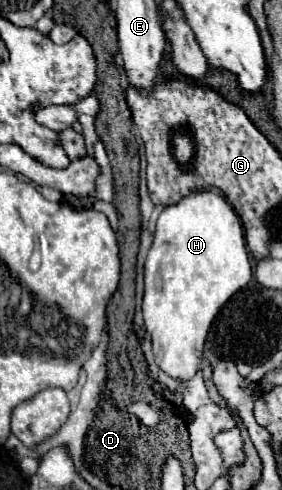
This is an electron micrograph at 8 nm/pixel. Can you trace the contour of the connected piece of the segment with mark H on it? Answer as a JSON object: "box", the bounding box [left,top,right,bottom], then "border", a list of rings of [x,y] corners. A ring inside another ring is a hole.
{"box":[142,191,252,379],"border":[[[192,191],[176,205],[168,205],[160,213],[154,243],[148,251],[144,265],[146,289],[144,289],[142,313],[146,331],[152,337],[156,363],[160,365],[162,371],[180,379],[190,379],[198,371],[202,347],[216,313],[236,291],[240,291],[250,281],[250,277],[252,267],[248,259],[242,223],[222,195],[214,191]]]}

